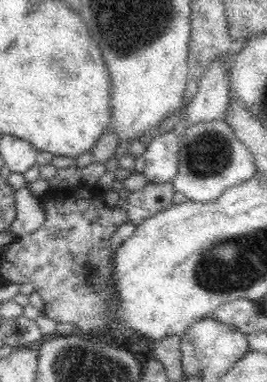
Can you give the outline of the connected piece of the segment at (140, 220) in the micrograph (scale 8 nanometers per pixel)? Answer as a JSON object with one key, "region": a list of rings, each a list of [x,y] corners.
{"region":[[[170,183],[147,185],[139,192],[131,193],[126,199],[127,223],[133,224],[136,228],[141,227],[145,221],[149,221],[169,209],[173,205],[176,193],[174,185]]]}

